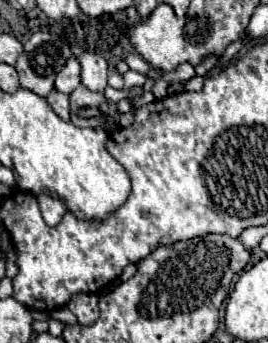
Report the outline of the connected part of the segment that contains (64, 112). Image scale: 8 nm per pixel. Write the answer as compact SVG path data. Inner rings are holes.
M52 89L46 97L46 101L50 103L50 107L56 111L56 115L60 115L64 121L70 121L70 103L68 103L68 95L58 93L56 89Z

